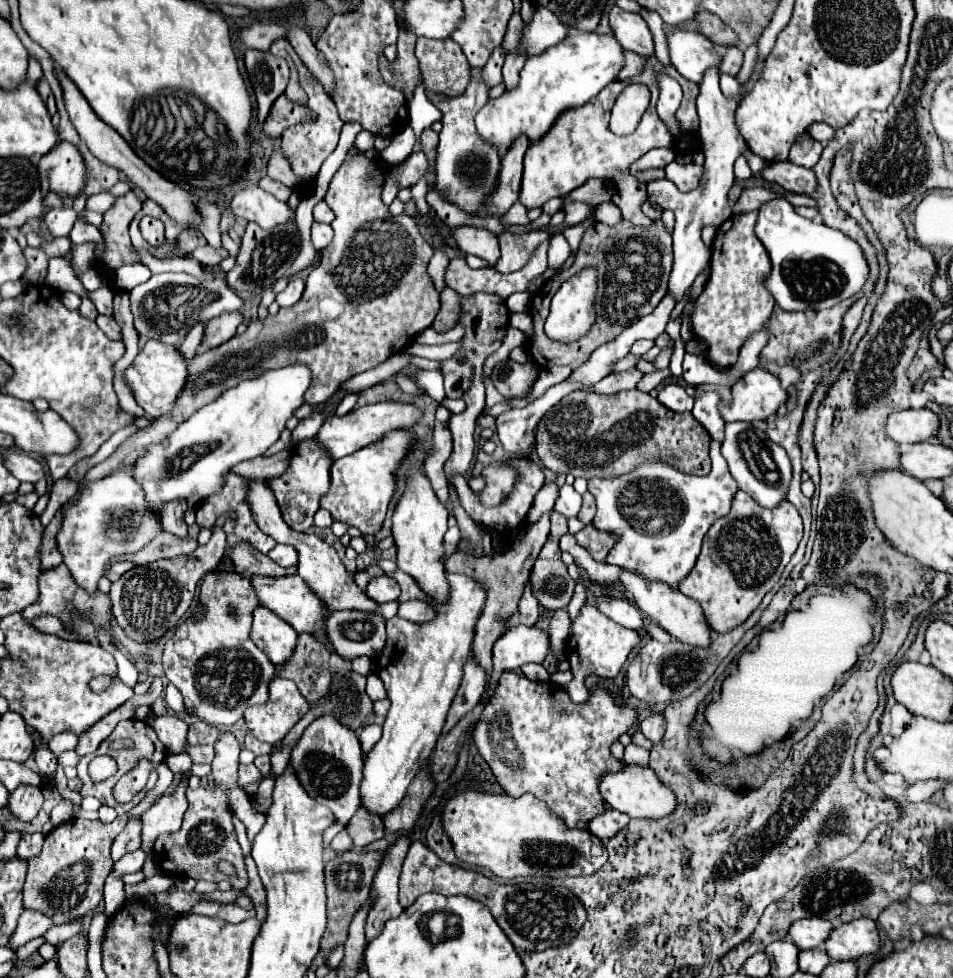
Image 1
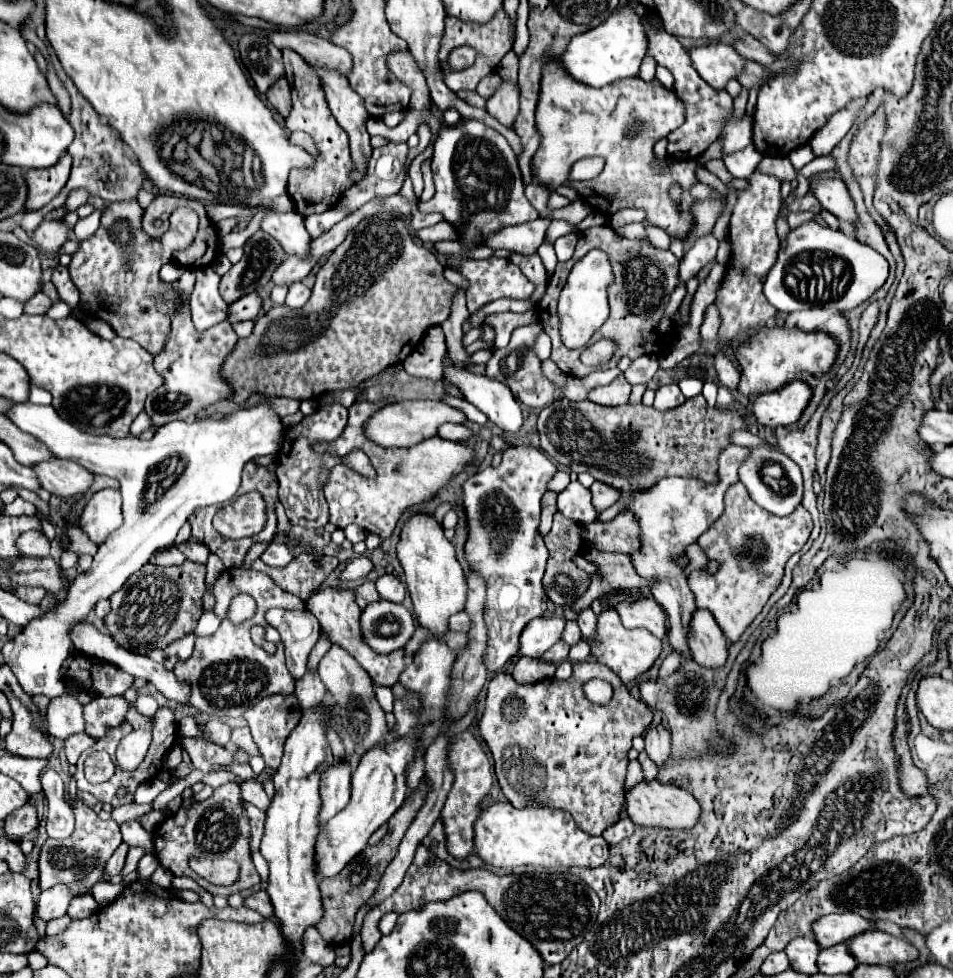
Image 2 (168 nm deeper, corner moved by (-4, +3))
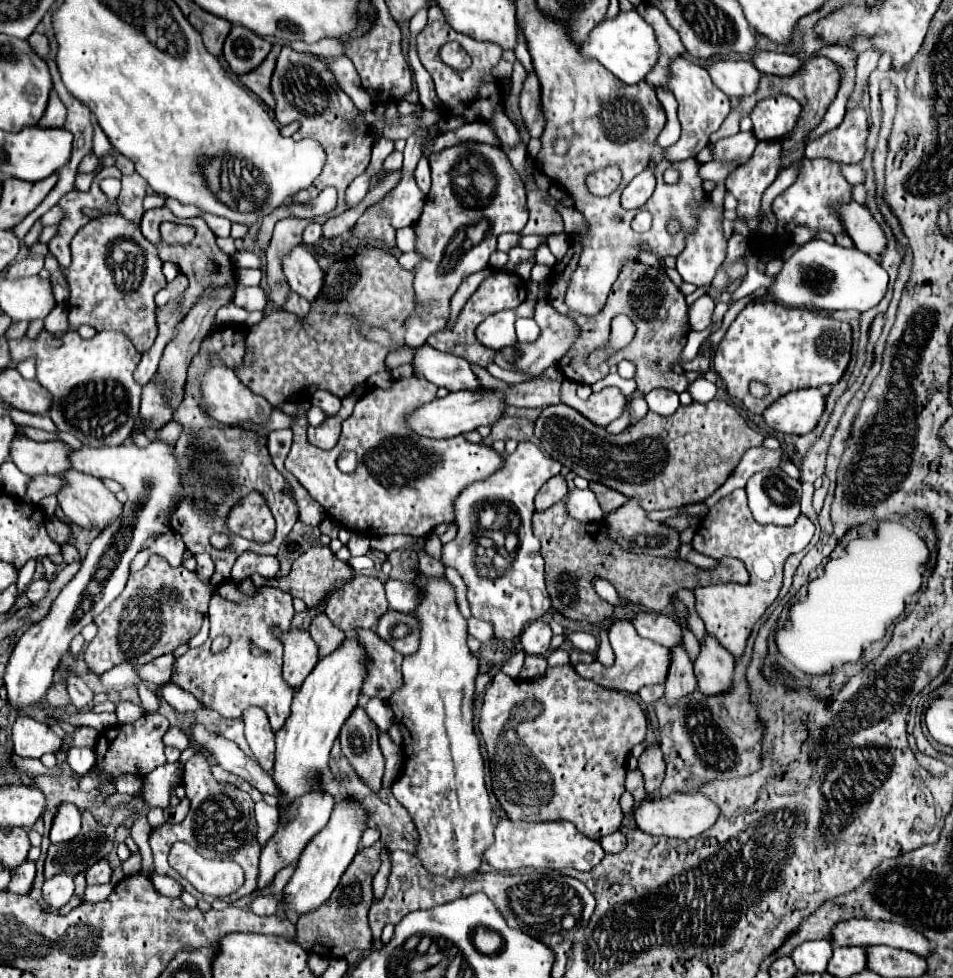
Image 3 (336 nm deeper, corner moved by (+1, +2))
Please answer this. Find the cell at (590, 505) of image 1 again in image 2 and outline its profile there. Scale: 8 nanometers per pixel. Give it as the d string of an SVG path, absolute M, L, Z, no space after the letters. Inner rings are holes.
M594 482L594 484L590 486L590 490L592 490L594 508L596 508L598 512L610 508L610 506L620 498L620 492L618 492L618 490L614 490L614 488L606 486L606 484L600 484L600 482Z

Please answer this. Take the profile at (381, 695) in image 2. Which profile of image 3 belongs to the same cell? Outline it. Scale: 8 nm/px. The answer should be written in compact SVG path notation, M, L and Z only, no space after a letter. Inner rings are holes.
M371 697L371 699L367 701L365 711L369 713L369 717L373 719L373 723L375 723L381 731L385 731L385 729L391 727L391 723L393 723L393 711L391 711L391 705L389 705L385 699Z

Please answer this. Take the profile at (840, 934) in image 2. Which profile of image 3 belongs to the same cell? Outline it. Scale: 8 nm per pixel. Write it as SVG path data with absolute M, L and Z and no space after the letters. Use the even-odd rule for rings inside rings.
M847 919L839 921L831 931L831 945L889 945L895 949L905 949L921 957L929 955L927 939L915 929L893 923L893 921L873 921L873 919Z

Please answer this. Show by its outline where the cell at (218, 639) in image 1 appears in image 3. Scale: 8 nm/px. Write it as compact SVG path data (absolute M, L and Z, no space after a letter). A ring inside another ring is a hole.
M233 579L221 583L211 601L209 601L209 621L211 631L209 639L189 649L185 655L181 655L173 665L173 677L177 685L191 691L199 703L203 703L205 709L217 711L225 719L237 719L241 717L243 709L257 705L267 711L269 721L273 725L273 731L277 731L285 719L291 713L291 701L293 701L293 689L283 681L281 677L281 665L283 665L283 649L275 649L271 657L253 657L249 653L249 641L255 639L255 629L269 627L269 625L291 625L295 611L293 611L293 597L289 593L283 593L275 587L257 587L253 595L247 595L241 591L241 585ZM227 635L229 647L221 653L211 651L211 643L215 637Z

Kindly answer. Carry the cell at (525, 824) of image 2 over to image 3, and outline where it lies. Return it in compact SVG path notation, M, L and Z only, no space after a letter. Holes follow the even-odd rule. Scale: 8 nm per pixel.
M509 817L499 819L495 827L495 841L483 853L485 861L493 865L497 871L513 871L521 867L535 867L535 869L573 867L579 871L589 871L603 859L603 855L605 851L599 845L599 841L585 837L569 821L531 823L531 821L511 821Z

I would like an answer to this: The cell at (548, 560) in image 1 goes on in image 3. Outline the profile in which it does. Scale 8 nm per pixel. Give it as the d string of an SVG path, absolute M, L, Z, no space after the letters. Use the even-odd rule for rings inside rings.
M563 501L549 507L543 513L533 515L533 533L541 541L541 555L545 559L545 585L551 597L551 607L563 613L565 617L577 621L587 619L591 623L599 623L605 617L613 615L613 605L603 601L591 587L591 579L595 575L611 581L623 599L641 605L647 611L663 611L669 605L669 597L679 589L697 589L703 585L727 583L727 581L746 584L749 581L745 563L733 557L719 559L715 569L701 569L681 559L625 553L623 549L617 547L617 543L609 541L605 525L601 521L599 523L573 521L565 513Z

